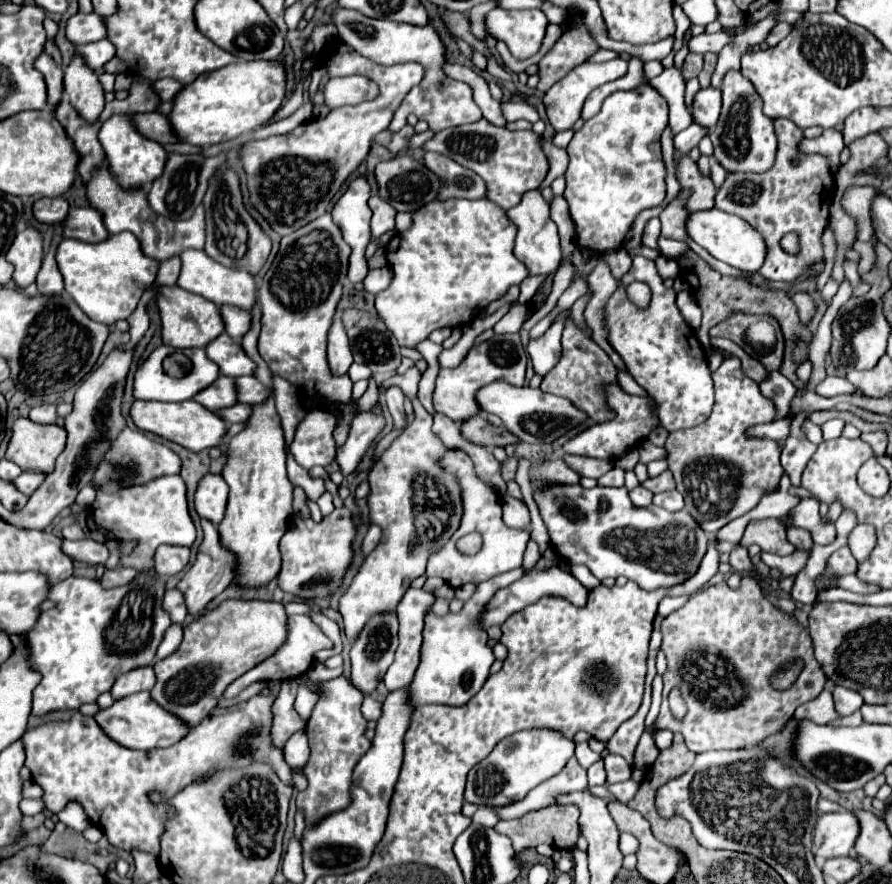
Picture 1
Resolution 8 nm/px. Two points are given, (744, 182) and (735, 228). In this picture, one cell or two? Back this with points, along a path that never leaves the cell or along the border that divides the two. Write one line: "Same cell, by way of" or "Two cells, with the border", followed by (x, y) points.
Two cells, with the border (714, 206), (717, 209), (722, 209), (725, 213), (730, 213), (744, 219), (762, 237)

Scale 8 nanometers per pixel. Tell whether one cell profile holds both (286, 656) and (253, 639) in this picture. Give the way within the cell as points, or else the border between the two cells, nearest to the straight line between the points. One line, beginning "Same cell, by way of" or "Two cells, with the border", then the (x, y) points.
Two cells, with the border (251, 669), (258, 666), (265, 659), (270, 658), (271, 655), (274, 655), (275, 651), (278, 651), (278, 648), (285, 642), (287, 626)

